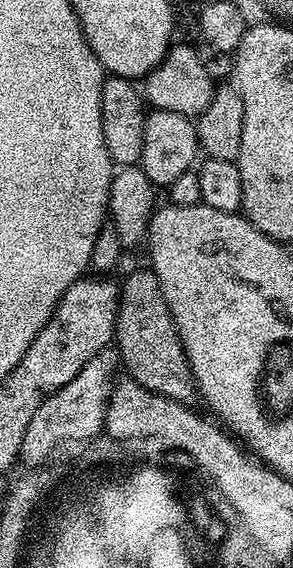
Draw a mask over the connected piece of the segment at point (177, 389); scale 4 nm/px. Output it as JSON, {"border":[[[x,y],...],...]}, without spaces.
{"border":[[[151,269],[136,270],[120,286],[120,307],[116,313],[116,332],[114,346],[120,355],[120,361],[127,377],[134,379],[142,388],[154,392],[158,396],[166,396],[175,402],[191,403],[197,397],[196,381],[192,378],[192,369],[188,363],[186,352],[180,343],[174,320],[170,316],[170,308],[166,304],[166,296],[158,284],[158,276]]]}

